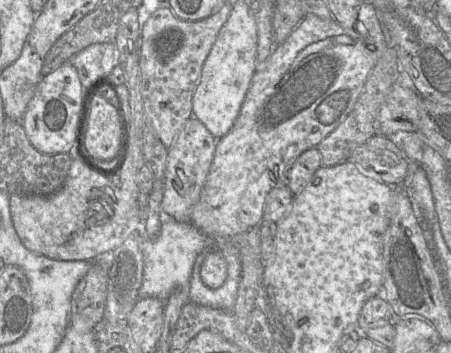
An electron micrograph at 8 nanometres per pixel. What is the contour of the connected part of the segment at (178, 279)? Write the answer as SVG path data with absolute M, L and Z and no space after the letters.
M165 217L157 238L148 239L144 235L141 240L143 280L139 289L139 299L156 297L165 302L175 290L187 289L196 258L203 251L211 250L213 246L214 239L191 223Z

